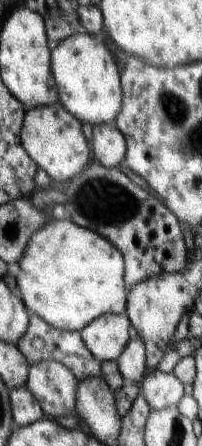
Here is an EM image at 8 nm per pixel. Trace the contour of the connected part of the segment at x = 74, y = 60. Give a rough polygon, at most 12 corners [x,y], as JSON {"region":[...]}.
{"region":[[103,37],[51,51],[59,103],[92,127],[115,125],[121,76]]}

